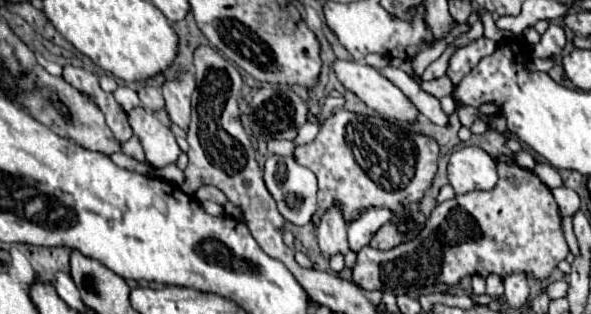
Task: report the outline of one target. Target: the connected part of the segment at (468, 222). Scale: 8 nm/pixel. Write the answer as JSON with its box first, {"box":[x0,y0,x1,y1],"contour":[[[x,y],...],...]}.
{"box":[352,157,570,295],"contour":[[[498,157],[500,181],[490,191],[472,191],[440,203],[426,221],[424,231],[410,243],[380,251],[366,245],[358,253],[352,279],[364,289],[390,291],[394,295],[432,283],[458,285],[464,275],[532,273],[546,279],[570,253],[562,231],[558,205],[550,189],[528,169],[520,169],[510,157]]]}

